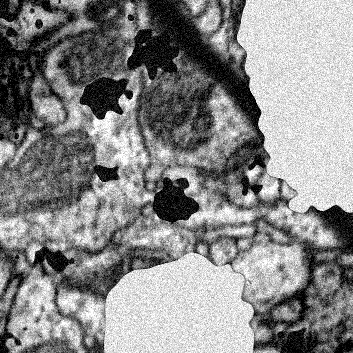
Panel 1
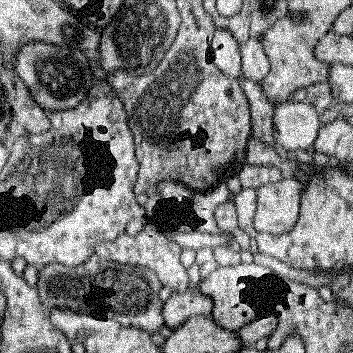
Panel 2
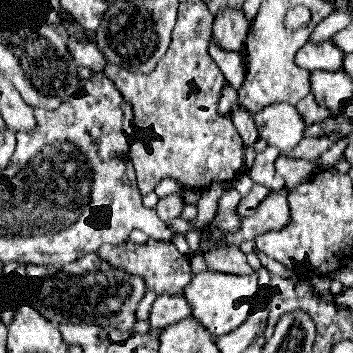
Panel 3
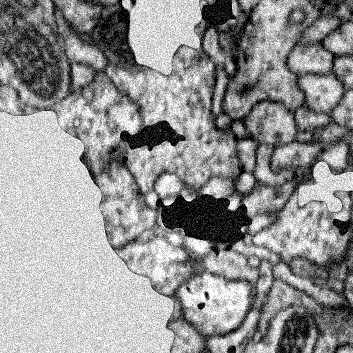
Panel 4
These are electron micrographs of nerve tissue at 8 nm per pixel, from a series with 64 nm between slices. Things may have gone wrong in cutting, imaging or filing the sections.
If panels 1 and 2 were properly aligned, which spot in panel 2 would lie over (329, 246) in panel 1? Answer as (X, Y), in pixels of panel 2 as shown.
(302, 269)

